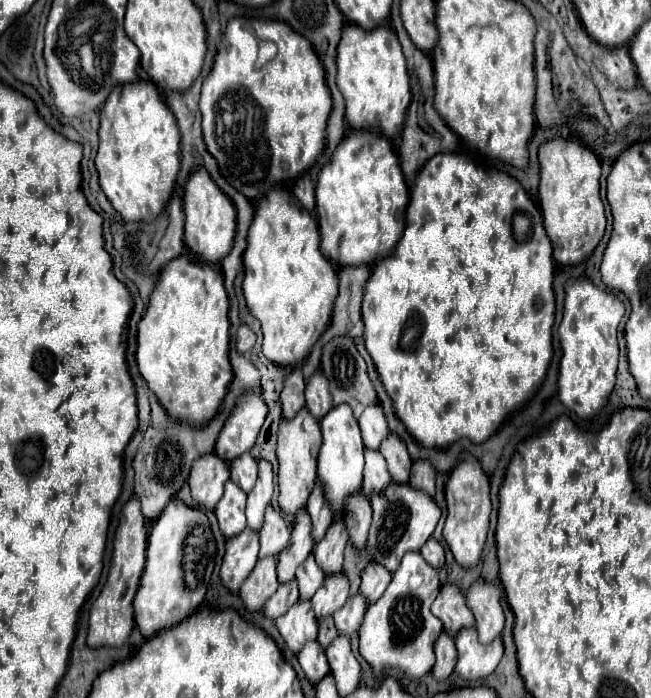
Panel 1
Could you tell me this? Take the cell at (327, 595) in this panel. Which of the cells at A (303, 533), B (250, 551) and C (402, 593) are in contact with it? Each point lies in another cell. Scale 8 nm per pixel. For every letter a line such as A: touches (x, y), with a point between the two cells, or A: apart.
A: apart
B: apart
C: apart

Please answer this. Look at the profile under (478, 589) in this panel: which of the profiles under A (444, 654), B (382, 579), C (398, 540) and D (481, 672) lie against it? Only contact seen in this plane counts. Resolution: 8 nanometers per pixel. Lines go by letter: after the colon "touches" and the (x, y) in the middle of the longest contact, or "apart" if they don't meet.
A: apart
B: apart
C: apart
D: touches (479, 638)

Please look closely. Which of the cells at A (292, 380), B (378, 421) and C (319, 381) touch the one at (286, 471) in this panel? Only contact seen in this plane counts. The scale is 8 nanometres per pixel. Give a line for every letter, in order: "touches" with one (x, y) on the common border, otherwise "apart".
A: touches (294, 415)
B: apart
C: touches (311, 413)

